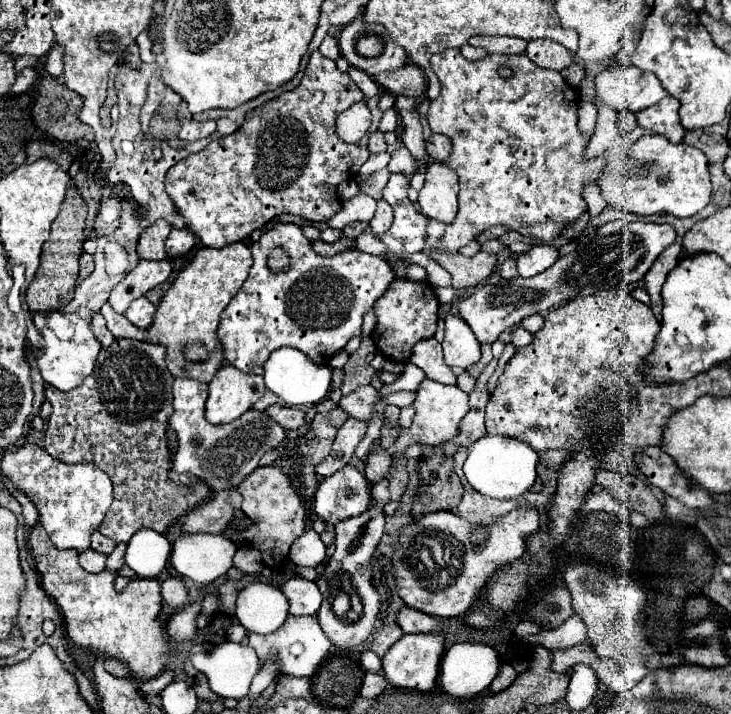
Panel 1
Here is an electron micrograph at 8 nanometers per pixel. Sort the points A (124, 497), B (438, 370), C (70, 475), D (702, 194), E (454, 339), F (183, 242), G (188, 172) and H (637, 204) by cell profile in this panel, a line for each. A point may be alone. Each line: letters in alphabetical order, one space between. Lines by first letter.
A
B
C
D H
E
F
G

